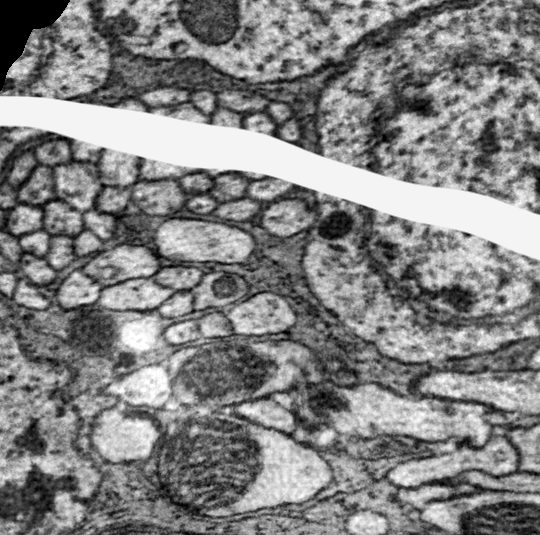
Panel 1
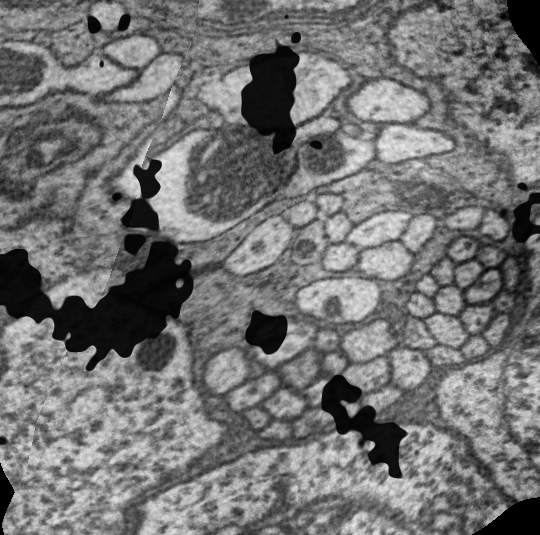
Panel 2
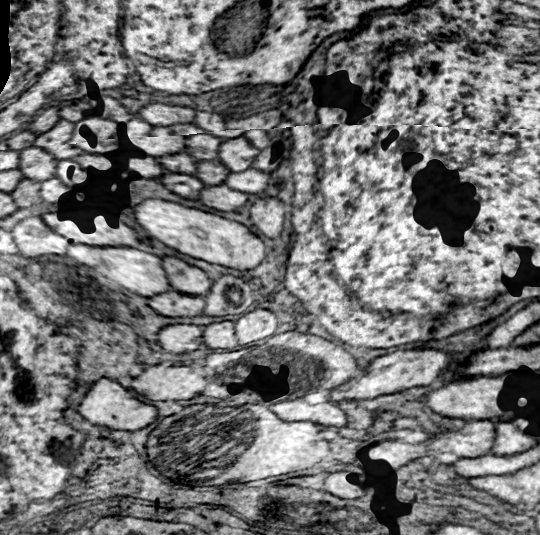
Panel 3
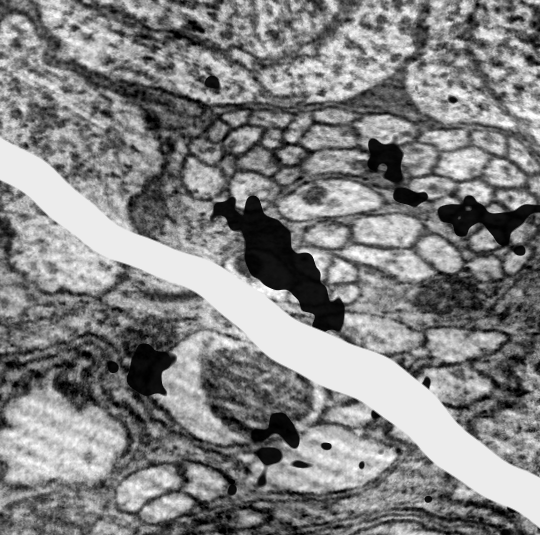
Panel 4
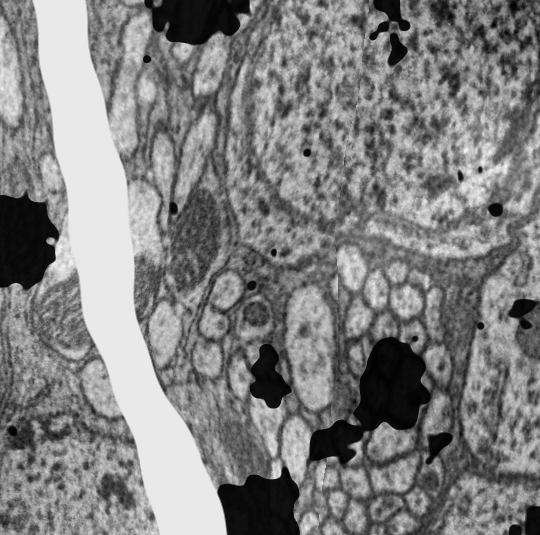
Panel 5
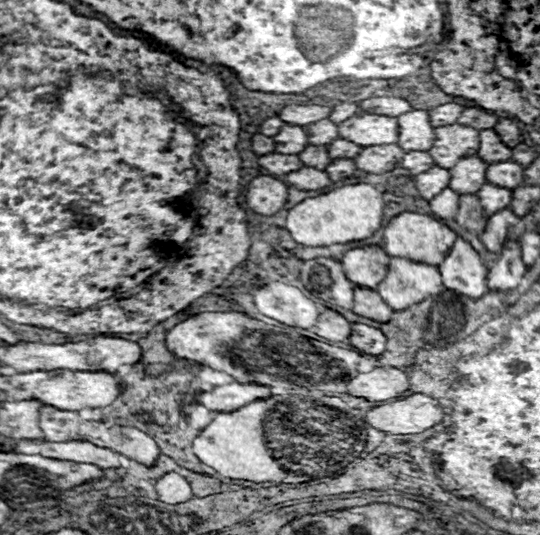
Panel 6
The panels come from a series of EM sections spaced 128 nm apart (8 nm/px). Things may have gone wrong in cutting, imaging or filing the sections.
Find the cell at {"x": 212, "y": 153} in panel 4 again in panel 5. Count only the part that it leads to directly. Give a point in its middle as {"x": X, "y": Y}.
{"x": 374, "y": 291}

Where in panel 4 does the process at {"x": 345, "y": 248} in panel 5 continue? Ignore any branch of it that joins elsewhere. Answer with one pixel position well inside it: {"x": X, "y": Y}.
{"x": 205, "y": 183}

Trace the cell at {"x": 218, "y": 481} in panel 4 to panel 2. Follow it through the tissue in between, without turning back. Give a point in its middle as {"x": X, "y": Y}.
{"x": 153, "y": 82}

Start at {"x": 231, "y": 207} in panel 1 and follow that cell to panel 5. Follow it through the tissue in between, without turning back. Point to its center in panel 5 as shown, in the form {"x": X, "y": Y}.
{"x": 358, "y": 318}

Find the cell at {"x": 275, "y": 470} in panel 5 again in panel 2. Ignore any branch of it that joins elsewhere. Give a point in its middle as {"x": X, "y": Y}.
{"x": 423, "y": 227}

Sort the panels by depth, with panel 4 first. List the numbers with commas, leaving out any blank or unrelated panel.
4, 2, 1, 6, 3, 5

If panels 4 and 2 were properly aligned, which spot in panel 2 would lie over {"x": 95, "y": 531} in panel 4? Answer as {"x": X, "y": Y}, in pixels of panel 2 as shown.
{"x": 68, "y": 43}

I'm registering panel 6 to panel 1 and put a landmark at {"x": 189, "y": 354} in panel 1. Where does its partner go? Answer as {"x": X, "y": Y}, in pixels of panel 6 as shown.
{"x": 353, "y": 356}

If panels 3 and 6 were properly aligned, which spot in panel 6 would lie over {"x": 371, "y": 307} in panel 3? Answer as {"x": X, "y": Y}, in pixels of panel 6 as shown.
{"x": 147, "y": 295}

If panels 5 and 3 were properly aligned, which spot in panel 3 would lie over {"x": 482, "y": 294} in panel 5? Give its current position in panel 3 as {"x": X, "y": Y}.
{"x": 271, "y": 69}

